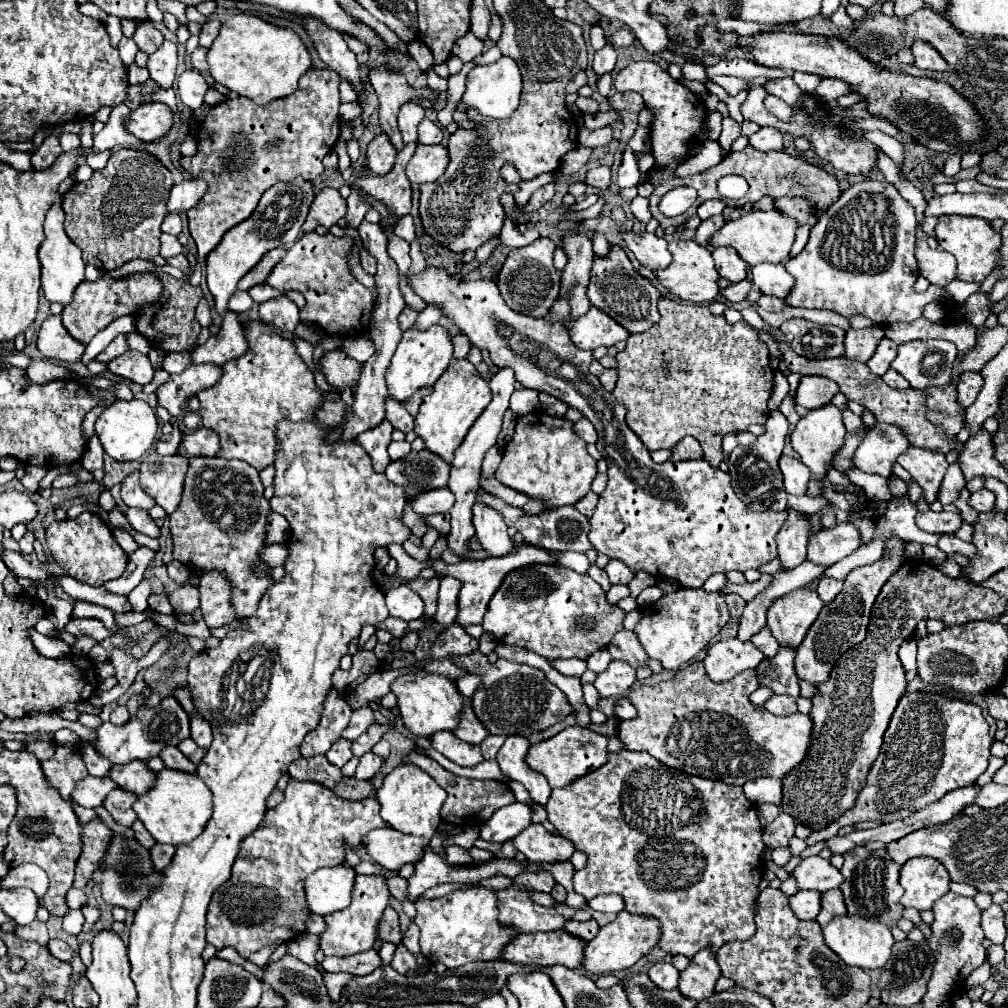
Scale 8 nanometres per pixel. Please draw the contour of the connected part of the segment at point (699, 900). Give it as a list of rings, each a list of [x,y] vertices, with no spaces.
[[[621,750],[617,754],[609,754],[607,764],[603,764],[601,768],[589,772],[587,776],[575,778],[573,782],[569,782],[563,788],[553,788],[549,802],[545,804],[549,822],[559,830],[561,836],[573,840],[575,848],[587,854],[587,866],[583,870],[577,870],[573,876],[573,890],[577,894],[583,894],[585,900],[591,900],[599,894],[621,894],[625,900],[625,908],[631,914],[649,914],[655,916],[657,920],[661,920],[663,926],[663,936],[661,936],[661,948],[669,954],[683,954],[687,958],[691,958],[693,954],[697,954],[701,948],[705,946],[713,946],[719,948],[725,942],[731,940],[745,940],[749,936],[753,936],[755,932],[755,912],[753,912],[753,904],[759,896],[759,882],[763,880],[763,860],[761,854],[765,852],[765,842],[763,842],[763,828],[761,822],[757,818],[757,806],[753,802],[749,802],[743,794],[741,786],[729,786],[721,780],[707,780],[701,776],[691,776],[685,774],[681,770],[675,770],[671,766],[665,766],[663,762],[659,762],[657,758],[653,758],[649,752],[631,752],[631,750]]]

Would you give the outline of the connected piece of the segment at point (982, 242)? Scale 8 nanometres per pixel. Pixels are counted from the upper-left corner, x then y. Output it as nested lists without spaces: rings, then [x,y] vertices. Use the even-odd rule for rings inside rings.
[[[941,216],[935,226],[935,238],[939,246],[957,258],[957,278],[965,282],[983,282],[1001,258],[1001,232],[993,230],[991,222],[985,218],[969,216]]]

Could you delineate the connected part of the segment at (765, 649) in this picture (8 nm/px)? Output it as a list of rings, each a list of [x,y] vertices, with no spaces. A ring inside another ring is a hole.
[[[765,626],[761,632],[757,632],[757,634],[751,638],[751,642],[753,642],[763,654],[767,654],[767,656],[771,656],[773,652],[777,652],[777,648],[779,648],[779,642],[773,640],[773,634],[769,632],[767,626]]]

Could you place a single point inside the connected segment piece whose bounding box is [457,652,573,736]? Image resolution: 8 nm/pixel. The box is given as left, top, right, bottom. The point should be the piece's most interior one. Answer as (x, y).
(513, 696)

